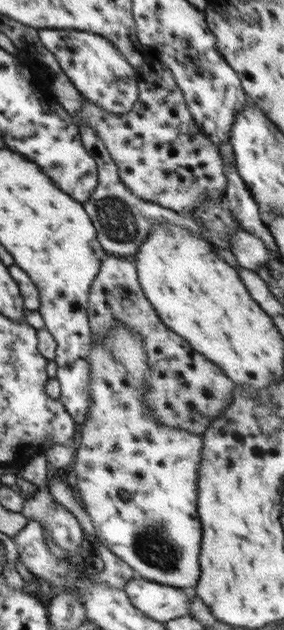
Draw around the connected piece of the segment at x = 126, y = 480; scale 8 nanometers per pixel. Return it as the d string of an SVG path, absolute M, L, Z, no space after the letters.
M126 325L119 326L110 334L110 342L100 343L94 342L94 350L92 350L92 360L94 362L94 380L92 410L90 410L89 421L82 426L81 446L77 451L77 490L81 494L81 498L87 511L92 515L92 519L97 528L97 535L101 541L111 548L122 560L125 560L136 572L139 578L148 579L157 583L168 586L178 587L181 589L193 590L201 581L203 573L202 564L200 564L200 554L202 554L202 538L204 538L205 528L201 519L199 498L201 498L201 466L203 458L205 458L205 438L203 435L194 434L192 431L179 429L178 427L168 426L161 423L161 420L154 416L154 412L150 410L150 406L146 404L147 392L149 386L146 381L150 377L150 364L148 364L148 350L144 338L137 330Z

